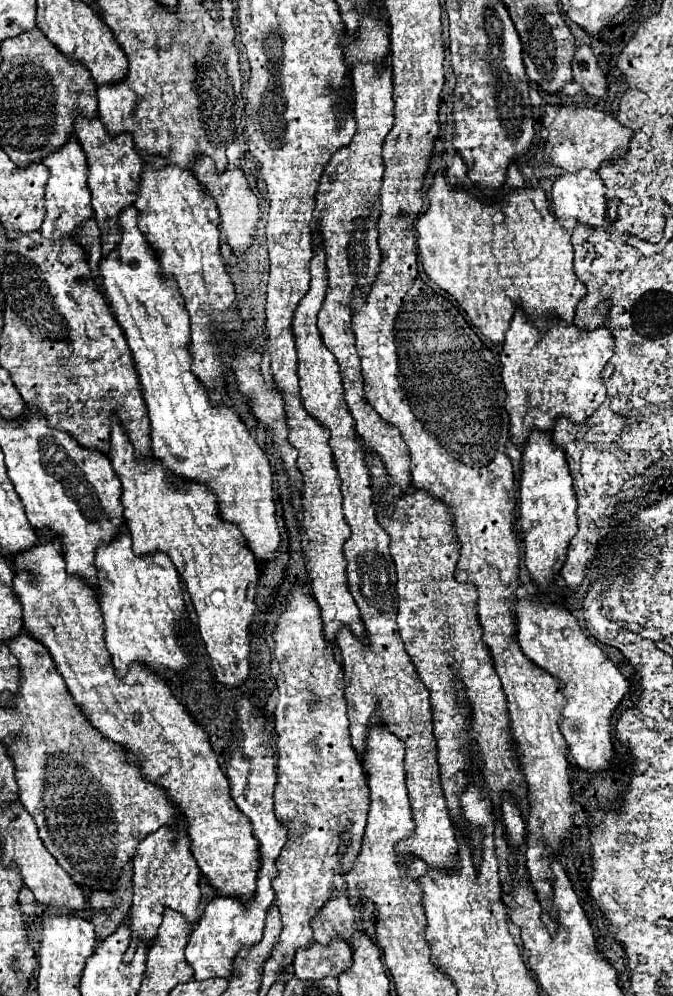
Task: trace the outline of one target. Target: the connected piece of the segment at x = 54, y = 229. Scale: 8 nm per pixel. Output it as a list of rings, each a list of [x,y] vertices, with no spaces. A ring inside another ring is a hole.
[[[75,135],[69,137],[69,141],[47,153],[43,157],[43,163],[49,167],[51,175],[49,175],[49,181],[45,185],[45,221],[41,225],[41,233],[43,237],[49,237],[49,239],[59,239],[59,237],[73,237],[75,233],[75,227],[93,217],[93,209],[91,209],[91,197],[89,197],[89,187],[87,187],[87,157],[77,141]]]

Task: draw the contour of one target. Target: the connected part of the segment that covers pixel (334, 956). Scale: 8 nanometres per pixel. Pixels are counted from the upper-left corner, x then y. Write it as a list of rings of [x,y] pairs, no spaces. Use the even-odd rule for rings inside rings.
[[[331,937],[329,945],[313,941],[309,947],[301,947],[293,959],[293,971],[299,979],[321,979],[325,975],[339,975],[349,967],[351,949],[339,937]]]

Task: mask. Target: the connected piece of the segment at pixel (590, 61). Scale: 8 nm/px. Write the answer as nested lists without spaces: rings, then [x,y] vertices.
[[[579,45],[577,53],[571,61],[573,67],[573,81],[579,83],[589,95],[597,95],[605,99],[607,95],[607,81],[597,65],[593,51],[587,45]]]

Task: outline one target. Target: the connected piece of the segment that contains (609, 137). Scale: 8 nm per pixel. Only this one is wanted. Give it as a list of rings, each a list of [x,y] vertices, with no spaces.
[[[543,105],[541,115],[541,127],[543,127],[543,155],[551,165],[557,165],[561,169],[599,169],[599,165],[611,157],[615,157],[615,151],[625,151],[627,143],[631,139],[631,129],[623,127],[617,119],[613,119],[609,113],[587,109],[587,107],[565,107],[565,105]]]

